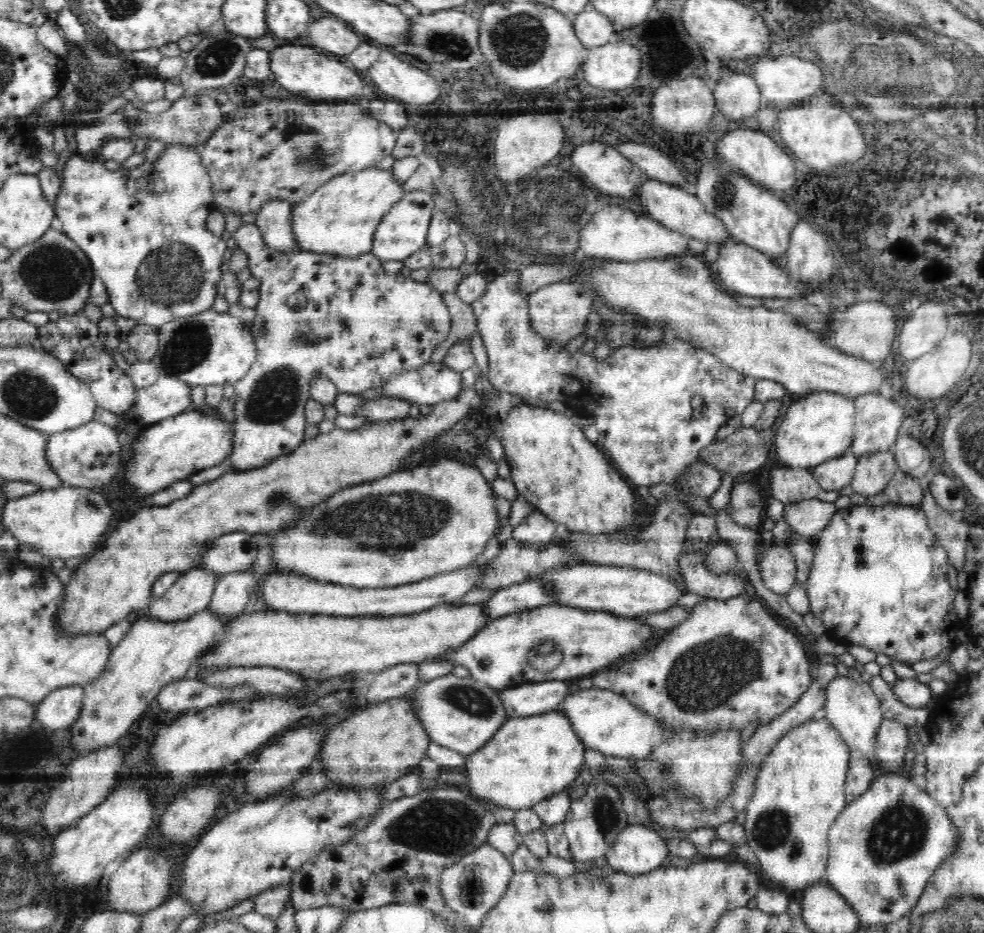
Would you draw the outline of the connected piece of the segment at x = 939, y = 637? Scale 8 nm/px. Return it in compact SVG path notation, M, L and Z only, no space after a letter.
M850 504L837 509L820 531L810 538L813 560L806 587L810 612L822 620L828 636L909 664L930 660L954 648L956 626L962 621L954 611L956 590L946 575L950 563L920 506Z

